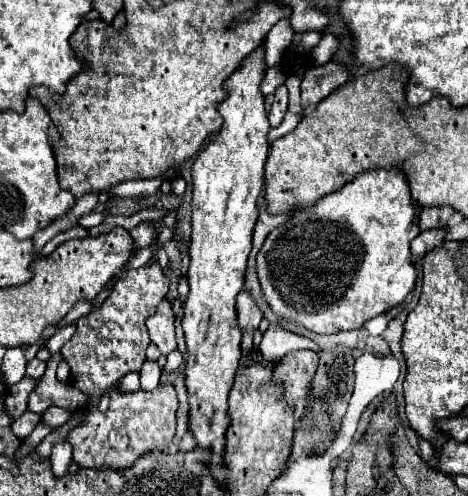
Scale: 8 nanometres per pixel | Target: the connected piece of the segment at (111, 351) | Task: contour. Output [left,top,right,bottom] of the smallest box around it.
[62,264,178,470]

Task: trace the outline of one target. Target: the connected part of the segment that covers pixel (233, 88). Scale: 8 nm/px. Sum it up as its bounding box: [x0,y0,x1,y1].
[182,46,268,480]

